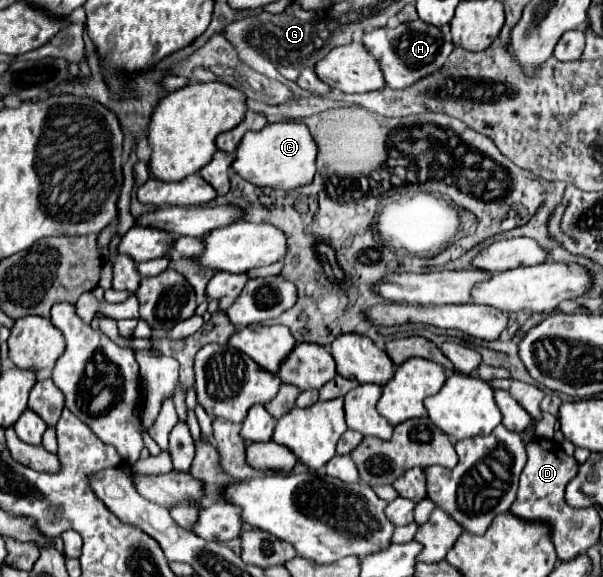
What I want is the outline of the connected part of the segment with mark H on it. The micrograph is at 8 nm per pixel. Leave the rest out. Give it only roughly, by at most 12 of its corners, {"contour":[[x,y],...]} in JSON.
{"contour":[[420,19],[372,29],[362,45],[386,87],[406,89],[454,49]]}

